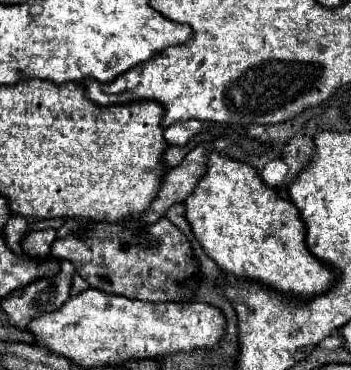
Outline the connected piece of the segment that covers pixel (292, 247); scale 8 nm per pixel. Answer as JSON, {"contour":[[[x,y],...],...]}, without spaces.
{"contour":[[[210,152],[204,176],[182,204],[194,238],[232,276],[260,280],[278,292],[302,298],[316,296],[332,284],[334,272],[306,248],[306,228],[296,206],[270,188],[250,164]]]}

